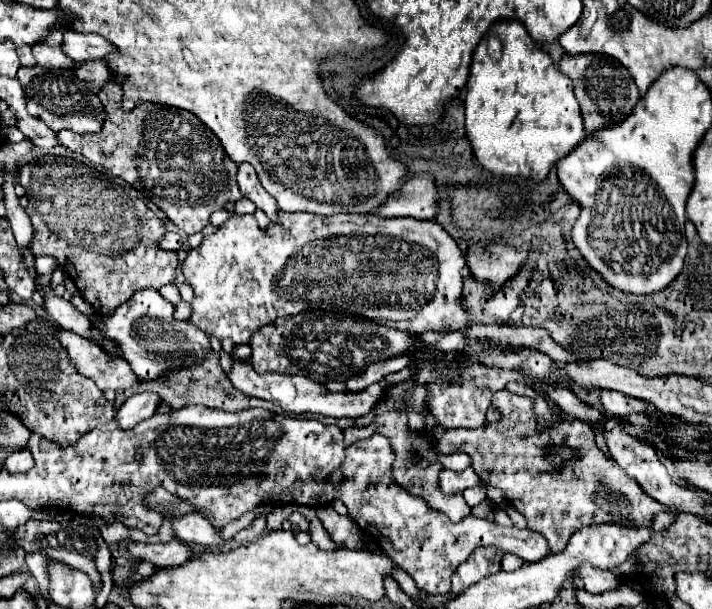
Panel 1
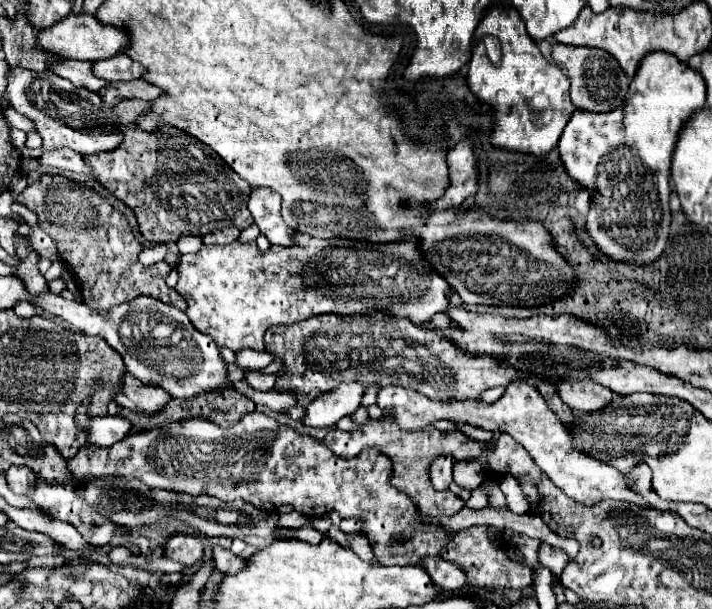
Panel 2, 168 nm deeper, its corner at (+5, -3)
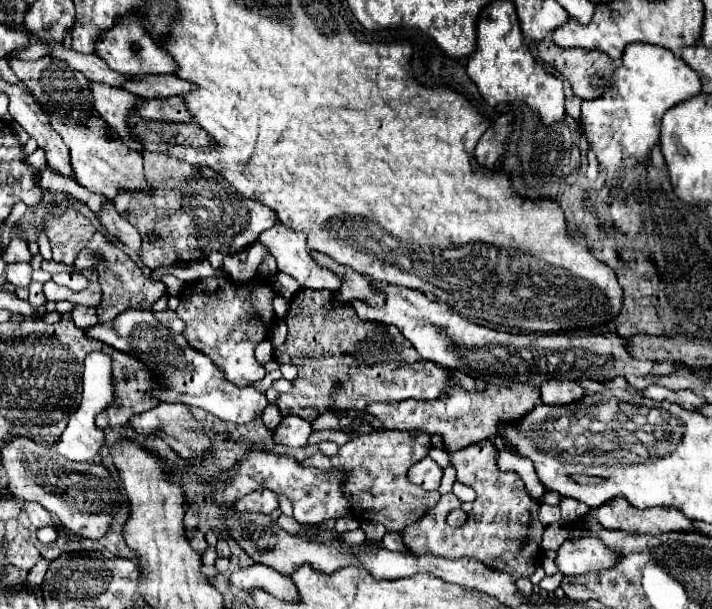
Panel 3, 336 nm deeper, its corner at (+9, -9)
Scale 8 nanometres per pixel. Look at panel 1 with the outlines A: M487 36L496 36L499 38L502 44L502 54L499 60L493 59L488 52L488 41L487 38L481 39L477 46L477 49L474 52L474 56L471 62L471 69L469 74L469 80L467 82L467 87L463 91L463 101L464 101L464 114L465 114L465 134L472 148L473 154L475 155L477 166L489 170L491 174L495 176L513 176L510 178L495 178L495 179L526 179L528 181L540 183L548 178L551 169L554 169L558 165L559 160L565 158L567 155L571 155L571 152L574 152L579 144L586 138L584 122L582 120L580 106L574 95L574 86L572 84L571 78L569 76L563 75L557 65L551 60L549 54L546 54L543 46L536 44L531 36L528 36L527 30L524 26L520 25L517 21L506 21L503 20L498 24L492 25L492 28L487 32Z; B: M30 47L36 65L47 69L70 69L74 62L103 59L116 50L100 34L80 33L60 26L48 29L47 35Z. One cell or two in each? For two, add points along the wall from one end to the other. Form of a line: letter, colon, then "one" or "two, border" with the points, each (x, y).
A: one
B: two, border (64, 29), (59, 47), (73, 62)

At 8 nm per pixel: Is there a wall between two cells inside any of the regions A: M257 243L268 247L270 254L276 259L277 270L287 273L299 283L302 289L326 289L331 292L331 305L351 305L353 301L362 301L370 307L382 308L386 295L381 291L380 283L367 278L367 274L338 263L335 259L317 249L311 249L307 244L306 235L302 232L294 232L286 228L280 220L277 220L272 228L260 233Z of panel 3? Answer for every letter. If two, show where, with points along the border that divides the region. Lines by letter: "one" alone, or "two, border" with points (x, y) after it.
A: two, border (311, 249), (310, 256), (319, 265), (330, 269), (340, 281), (337, 290), (331, 292)

